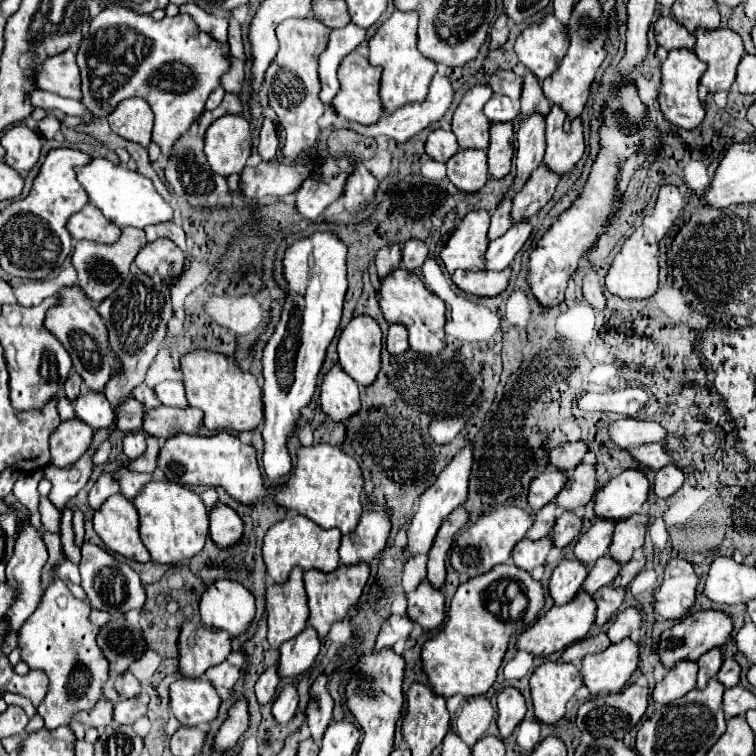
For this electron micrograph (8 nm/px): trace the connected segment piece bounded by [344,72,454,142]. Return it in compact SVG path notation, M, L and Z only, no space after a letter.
M436 74L432 78L432 84L430 84L430 90L428 90L428 96L422 100L422 102L416 102L416 104L404 104L404 108L398 108L396 112L392 112L390 116L382 116L382 120L374 126L362 126L362 124L352 124L352 122L346 122L344 128L356 132L356 134L362 134L362 136L370 136L370 138L376 138L376 136L388 136L396 142L406 142L410 140L412 136L416 136L420 130L428 128L430 124L438 122L450 108L450 102L454 98L454 90L450 86L450 80L444 76L444 74Z

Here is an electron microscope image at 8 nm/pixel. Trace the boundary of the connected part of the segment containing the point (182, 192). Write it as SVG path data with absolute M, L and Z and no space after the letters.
M226 94L222 104L216 108L216 110L204 110L194 122L192 126L188 128L188 132L184 132L184 136L180 136L178 144L174 144L172 148L172 156L168 158L166 166L164 166L164 178L168 182L168 186L174 190L174 194L186 198L188 204L192 206L206 206L206 208L212 208L212 206L218 206L218 196L226 194L228 192L228 186L226 186L226 178L224 176L218 176L216 172L212 172L208 168L208 162L206 162L206 156L204 156L204 132L206 128L220 116L224 114L240 114L242 112L242 104L240 104L240 98L236 94Z

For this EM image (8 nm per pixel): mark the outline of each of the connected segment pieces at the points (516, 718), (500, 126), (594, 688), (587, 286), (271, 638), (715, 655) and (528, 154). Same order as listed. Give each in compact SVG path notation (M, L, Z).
M504 688L498 694L498 730L502 738L508 738L526 714L524 696L516 688Z
M498 122L490 126L490 148L488 148L488 172L492 178L504 178L510 172L514 156L514 128L510 122Z
M630 638L610 644L608 650L600 654L586 656L582 660L582 680L590 694L614 694L624 688L628 678L638 666L638 644Z
M588 270L586 276L584 276L584 282L582 282L582 296L584 300L594 306L594 308L600 308L604 304L604 294L602 294L602 286L600 286L600 280L598 280L598 274L594 270Z
M292 568L284 584L266 586L266 614L268 614L268 642L280 648L282 642L298 636L308 620L308 600L304 592L304 570Z
M712 648L704 656L700 656L700 660L698 660L698 666L700 666L700 672L698 672L698 688L704 688L706 682L716 676L716 672L722 666L722 660L724 658L722 658L722 652L718 648Z
M534 114L522 120L520 124L518 150L516 150L516 178L506 196L514 196L516 192L520 192L520 188L524 188L526 180L542 164L544 150L546 150L544 118L540 114Z

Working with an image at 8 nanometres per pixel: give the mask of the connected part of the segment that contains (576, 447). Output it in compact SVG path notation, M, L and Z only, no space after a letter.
M580 440L574 444L562 444L554 450L550 450L548 462L550 462L550 466L554 466L560 472L568 472L568 470L574 470L582 462L586 452L588 452L588 446Z

